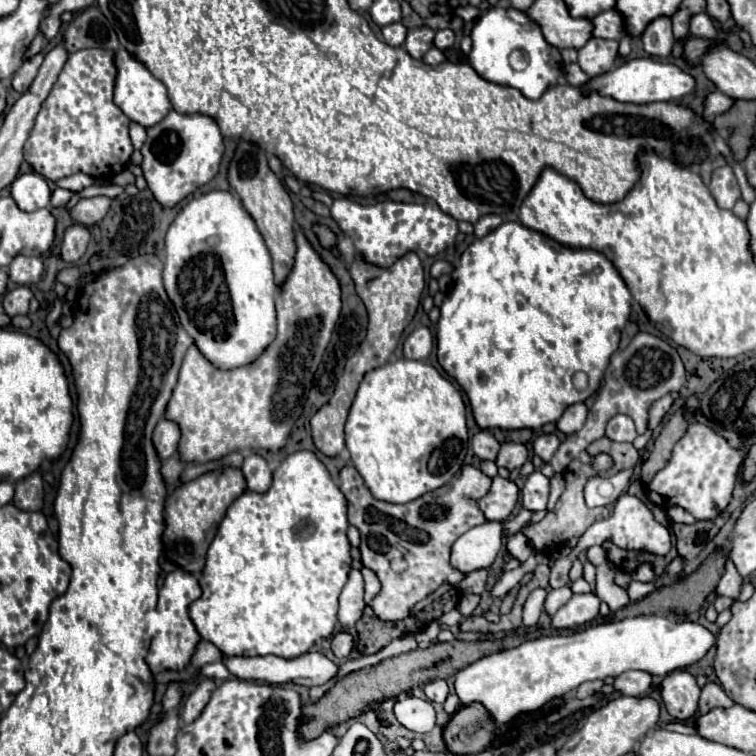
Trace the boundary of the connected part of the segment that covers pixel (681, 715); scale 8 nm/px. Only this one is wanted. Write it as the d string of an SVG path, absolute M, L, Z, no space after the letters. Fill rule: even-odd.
M684 669L672 671L670 675L664 677L662 699L664 699L668 713L674 719L684 721L684 719L694 717L698 709L698 697L700 697L700 687L694 675L686 673Z

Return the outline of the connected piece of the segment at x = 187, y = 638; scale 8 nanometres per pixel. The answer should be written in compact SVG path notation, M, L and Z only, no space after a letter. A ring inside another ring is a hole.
M176 569L166 575L164 585L160 589L160 599L158 599L158 615L160 615L160 629L152 639L150 651L146 655L146 663L152 667L152 671L166 671L166 669L184 669L196 649L196 643L200 641L200 635L194 627L194 623L188 617L188 605L202 595L200 585L196 575Z

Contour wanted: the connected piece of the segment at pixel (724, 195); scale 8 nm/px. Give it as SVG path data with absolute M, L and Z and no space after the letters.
M724 165L712 173L712 181L710 181L708 189L710 189L710 193L716 199L720 209L732 209L736 199L740 197L736 177L728 165Z

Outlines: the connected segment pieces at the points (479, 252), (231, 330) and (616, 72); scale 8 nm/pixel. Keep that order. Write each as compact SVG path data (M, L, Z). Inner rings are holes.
M508 221L508 223L502 223L498 229L494 229L492 233L488 233L486 237L476 239L462 253L460 263L456 265L456 269L452 273L452 289L440 307L440 319L438 319L438 333L436 333L438 363L466 391L466 395L470 399L472 415L480 429L506 429L506 431L508 429L540 429L544 423L556 423L566 407L570 407L574 403L582 403L596 393L596 389L600 387L602 375L610 363L610 355L618 349L620 333L630 317L630 307L632 307L632 295L626 287L626 281L602 253L590 251L590 249L564 247L564 245L556 243L554 239L524 227L522 223ZM576 371L584 371L590 377L588 389L584 389L584 391L574 389L572 377Z
M208 191L190 199L166 233L164 287L172 299L184 329L194 337L202 355L220 369L232 369L252 363L260 351L276 337L272 257L254 219L244 209L240 197L232 191Z
M632 59L608 73L594 77L586 89L596 89L600 95L610 95L622 103L652 103L652 101L676 101L696 89L696 79L672 63L660 63L652 59Z

